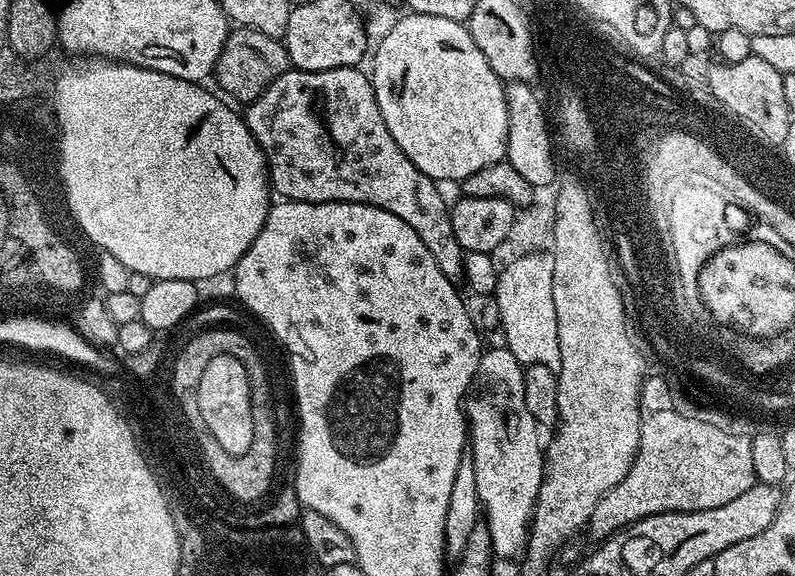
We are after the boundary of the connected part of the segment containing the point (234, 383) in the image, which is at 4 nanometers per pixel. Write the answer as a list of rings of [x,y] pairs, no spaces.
[[[218,356],[211,358],[202,372],[198,382],[198,405],[202,420],[207,430],[214,436],[219,445],[224,444],[225,450],[240,452],[240,448],[248,448],[248,436],[252,436],[252,424],[248,424],[248,403],[251,402],[251,382],[247,376],[246,367],[236,358]]]

